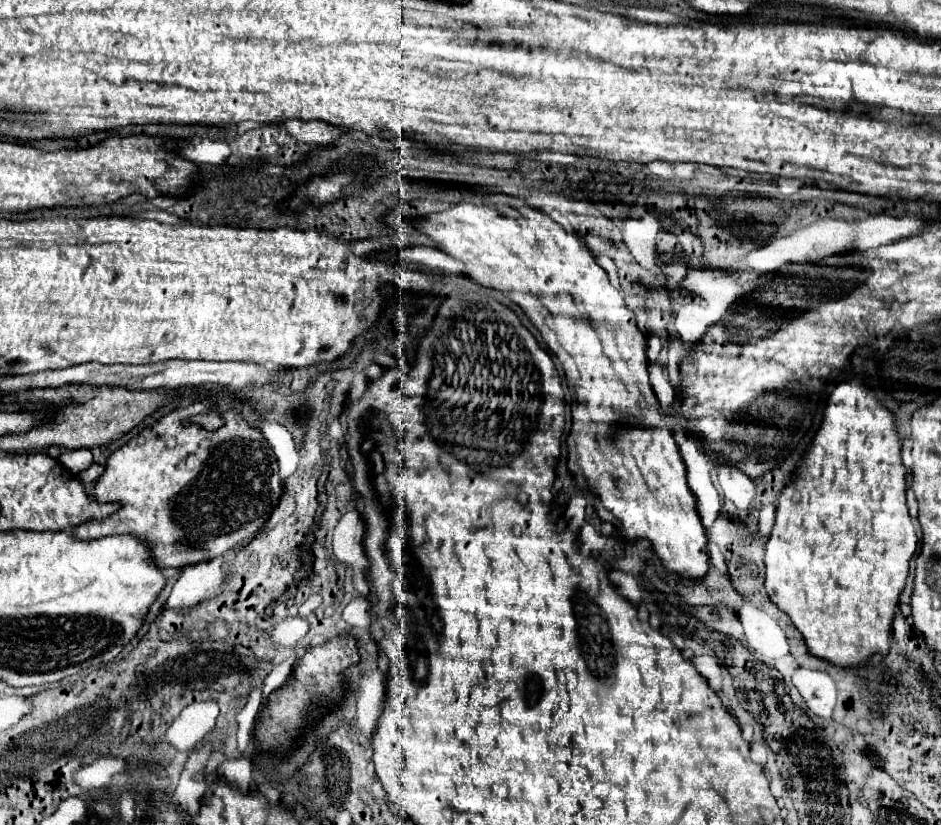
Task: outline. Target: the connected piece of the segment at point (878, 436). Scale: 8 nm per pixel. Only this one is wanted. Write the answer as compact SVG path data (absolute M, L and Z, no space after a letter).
M854 377L852 381L836 385L836 389L832 391L832 395L828 399L822 427L816 433L808 453L802 457L802 463L798 467L798 475L782 491L782 495L778 499L776 523L774 523L774 529L772 529L768 547L766 547L766 593L768 593L770 601L792 619L794 627L798 627L810 655L820 657L820 659L824 659L836 667L844 667L844 669L864 667L872 655L884 657L888 653L888 637L892 633L892 621L896 615L900 593L906 587L908 563L910 563L912 555L916 553L916 541L918 539L916 539L914 525L912 525L912 519L908 515L906 497L904 497L906 467L902 465L902 443L900 443L900 437L894 429L896 427L894 427L892 413L878 403L878 399L874 397L874 391L864 383L862 377Z

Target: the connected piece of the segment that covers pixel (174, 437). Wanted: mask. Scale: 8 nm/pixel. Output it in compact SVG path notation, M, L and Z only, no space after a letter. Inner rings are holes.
M192 403L188 405L186 409L174 409L172 413L164 415L154 427L150 429L144 429L140 435L136 435L130 443L126 443L122 449L114 451L108 461L106 461L106 469L102 473L102 477L98 479L96 483L96 489L94 489L94 497L98 501L112 501L112 503L122 503L122 509L102 521L88 521L80 527L74 527L72 529L72 535L78 537L78 539L98 539L98 537L106 537L106 535L136 535L140 537L142 541L146 541L152 549L154 549L154 555L156 555L156 563L166 569L166 567L176 567L176 569L182 569L186 565L194 565L194 563L200 563L200 561L208 561L208 559L214 559L214 557L220 557L224 555L226 551L230 549L236 549L244 539L248 539L250 535L256 535L264 523L270 519L272 511L276 509L280 497L282 497L282 491L284 491L284 485L282 485L282 479L278 475L278 461L276 461L276 455L272 453L268 441L264 439L264 435L252 427L250 423L246 423L242 417L238 415L226 415L226 427L220 427L218 431L206 431L198 425L188 425L184 427L182 421L190 415L196 415L196 413L202 413L206 411L206 403Z

